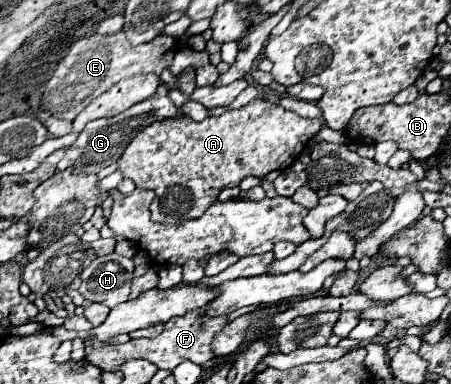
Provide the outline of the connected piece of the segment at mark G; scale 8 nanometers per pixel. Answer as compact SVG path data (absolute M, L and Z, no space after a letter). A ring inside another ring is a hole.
M162 84L154 96L150 96L148 100L130 106L128 110L124 110L122 114L114 116L114 118L102 118L102 120L94 120L90 124L86 124L86 128L80 132L78 140L66 150L64 158L58 162L58 170L66 170L66 168L74 168L76 174L98 174L102 168L114 164L120 160L124 148L128 146L128 142L142 130L146 128L152 120L164 120L164 118L174 118L178 114L176 106L170 102L170 98L166 96L168 86Z

